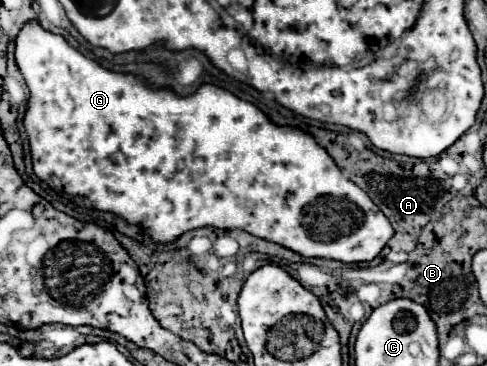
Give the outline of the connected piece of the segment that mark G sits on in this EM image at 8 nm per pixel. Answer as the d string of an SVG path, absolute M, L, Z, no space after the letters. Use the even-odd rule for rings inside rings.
M24 25L20 29L16 37L16 63L30 89L30 103L28 103L28 111L24 117L24 127L30 139L30 155L32 155L34 173L54 191L62 193L64 189L64 195L74 199L82 207L112 211L124 217L128 223L142 225L154 241L170 243L172 239L180 237L182 233L190 229L212 225L220 229L248 231L256 237L288 247L304 257L326 257L326 259L336 259L342 263L360 263L360 261L372 261L376 255L380 255L380 251L386 247L386 243L394 235L394 229L390 221L386 219L386 215L372 203L372 199L358 185L354 185L350 179L344 177L344 173L334 165L334 161L330 161L330 155L314 141L314 137L310 137L308 133L300 129L274 125L258 107L244 103L242 99L234 97L230 91L224 91L214 85L202 85L194 95L178 97L170 89L156 91L156 89L144 87L144 83L140 83L134 75L120 75L120 73L112 73L100 67L96 61L84 57L74 47L70 47L62 35L46 33L40 25Z

